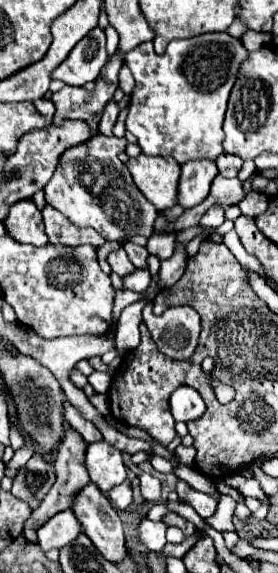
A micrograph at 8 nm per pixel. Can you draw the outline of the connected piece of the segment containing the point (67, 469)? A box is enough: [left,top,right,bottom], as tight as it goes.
[25,425,89,541]

